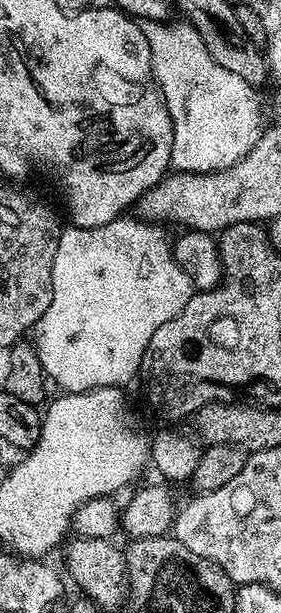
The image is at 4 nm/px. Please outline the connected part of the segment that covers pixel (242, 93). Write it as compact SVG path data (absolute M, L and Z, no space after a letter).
M150 23L145 28L146 44L150 46L150 65L152 78L170 110L170 120L174 126L172 133L172 153L170 167L178 173L199 175L205 171L222 171L225 167L236 165L236 161L250 152L260 141L264 130L262 123L262 103L258 100L259 92L244 77L232 77L224 65L212 61L212 53L203 51L184 51L184 55L164 37L164 23Z

